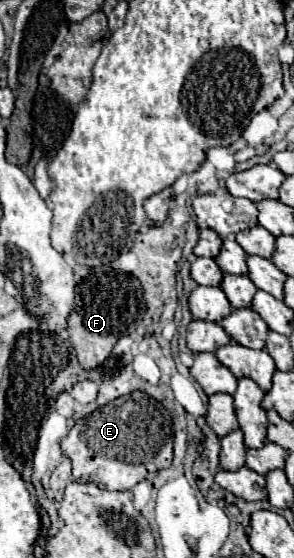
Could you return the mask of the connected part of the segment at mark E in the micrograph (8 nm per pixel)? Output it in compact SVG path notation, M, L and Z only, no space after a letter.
M136 390L76 422L70 434L62 440L62 452L70 456L72 476L76 480L94 480L106 490L132 490L140 480L148 478L148 472L156 472L172 464L174 432L156 432L172 432L172 416L158 400Z

